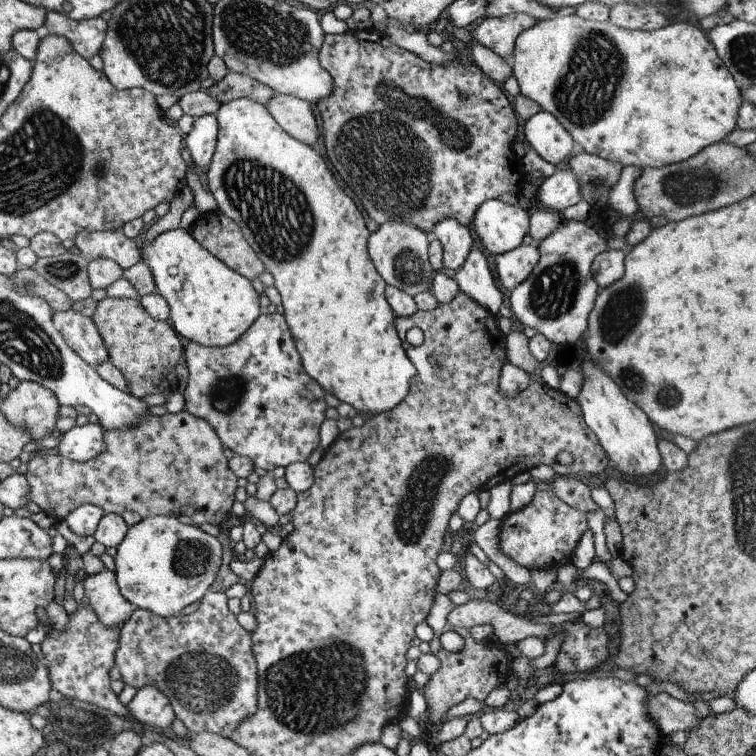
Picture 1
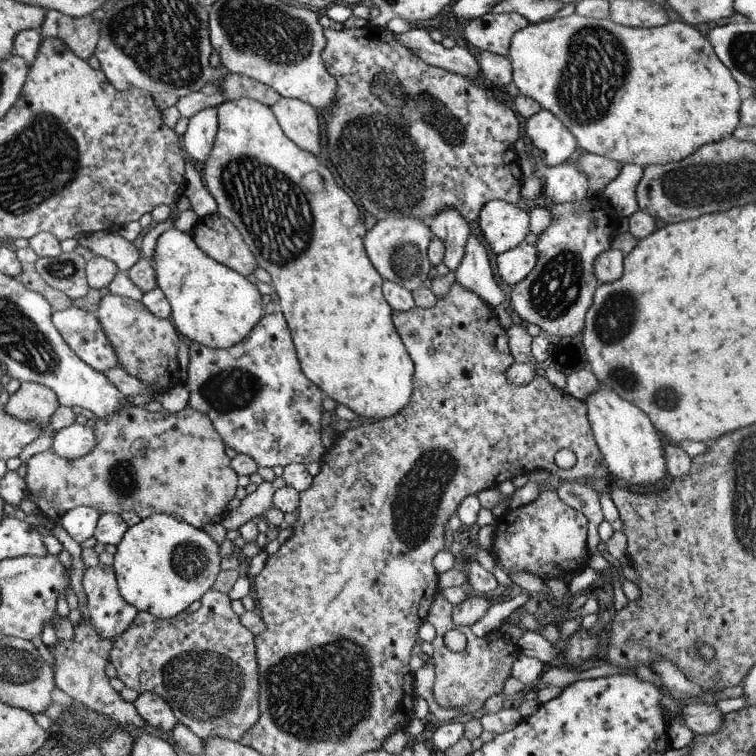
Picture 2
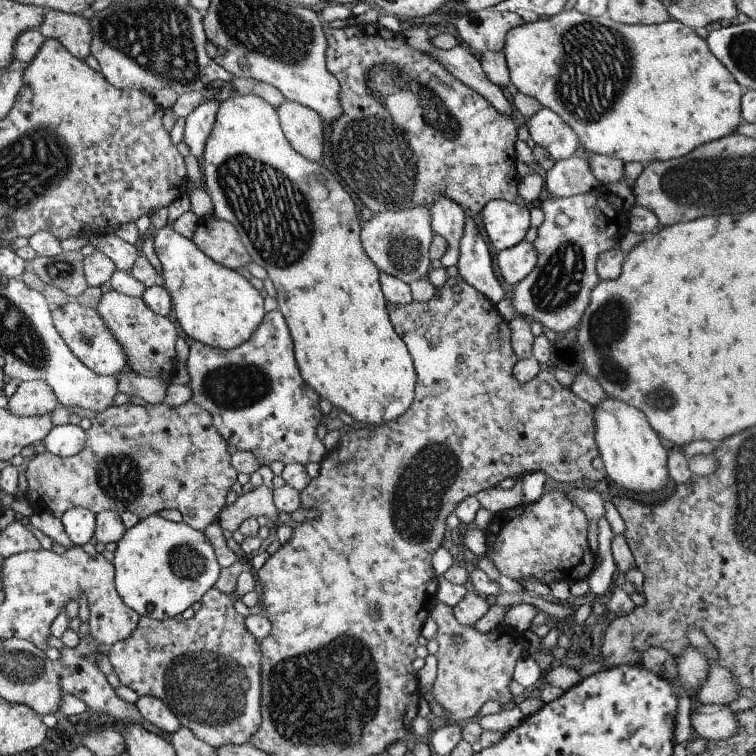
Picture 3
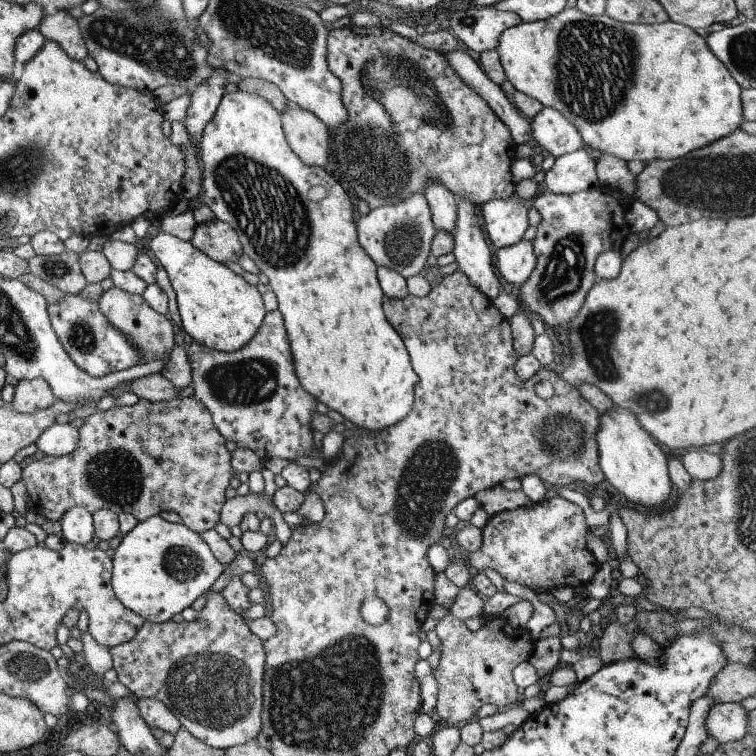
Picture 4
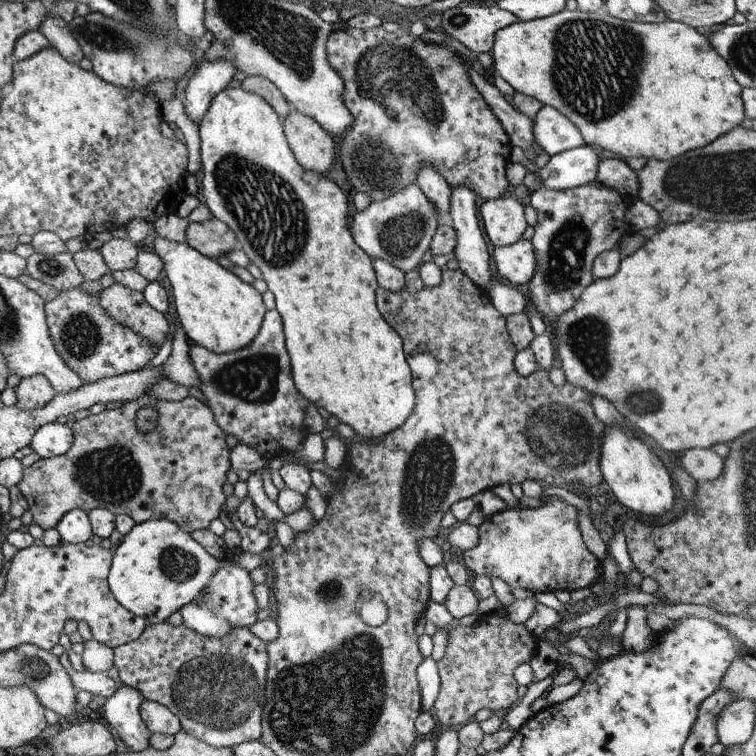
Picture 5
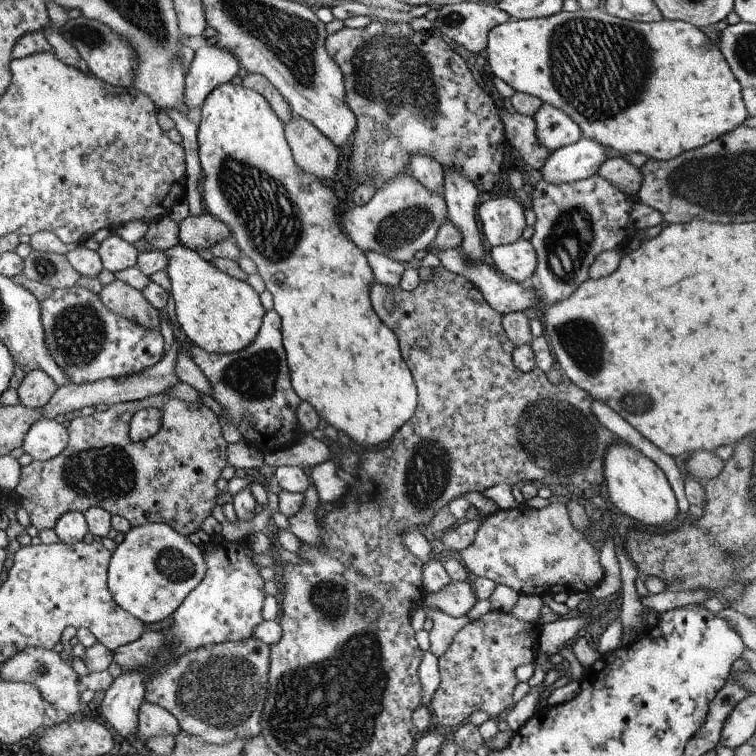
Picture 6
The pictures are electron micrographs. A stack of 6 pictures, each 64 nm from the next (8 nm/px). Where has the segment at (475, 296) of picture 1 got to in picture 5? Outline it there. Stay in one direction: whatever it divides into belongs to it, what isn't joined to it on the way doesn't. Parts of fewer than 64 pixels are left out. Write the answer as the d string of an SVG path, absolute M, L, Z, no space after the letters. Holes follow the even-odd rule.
M450 187L450 209L448 212L448 223L453 227L456 236L456 243L452 250L454 257L457 260L458 269L469 280L477 285L480 289L487 291L492 284L492 274L489 271L491 268L491 257L487 253L487 244L481 236L479 230L479 222L477 222L477 206L475 206L475 195L468 188Z

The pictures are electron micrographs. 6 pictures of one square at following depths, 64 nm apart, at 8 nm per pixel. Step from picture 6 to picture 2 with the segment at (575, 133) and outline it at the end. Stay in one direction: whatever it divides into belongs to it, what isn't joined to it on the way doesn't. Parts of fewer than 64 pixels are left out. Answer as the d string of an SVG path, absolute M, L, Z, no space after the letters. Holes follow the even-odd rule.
M540 108L539 112L523 123L535 155L543 155L543 165L552 167L561 164L577 148L575 137L570 130L548 110Z

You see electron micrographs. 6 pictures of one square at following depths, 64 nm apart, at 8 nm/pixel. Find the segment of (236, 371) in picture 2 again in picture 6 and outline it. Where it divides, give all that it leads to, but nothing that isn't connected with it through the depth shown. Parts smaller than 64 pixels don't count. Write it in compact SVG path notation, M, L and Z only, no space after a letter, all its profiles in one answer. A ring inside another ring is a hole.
M273 310L264 311L262 321L251 344L231 354L209 354L199 347L191 348L191 360L205 376L211 389L210 397L221 406L220 421L235 426L243 440L250 442L262 454L272 453L289 446L303 436L303 430L295 419L295 408L302 401L290 385L290 374L280 333L280 318Z

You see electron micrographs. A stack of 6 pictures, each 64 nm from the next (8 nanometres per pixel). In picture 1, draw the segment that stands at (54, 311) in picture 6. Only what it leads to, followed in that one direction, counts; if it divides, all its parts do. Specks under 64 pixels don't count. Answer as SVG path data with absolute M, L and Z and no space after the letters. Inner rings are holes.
M68 309L52 312L51 321L67 347L75 352L82 362L93 368L101 362L109 362L105 342L99 336L91 318Z

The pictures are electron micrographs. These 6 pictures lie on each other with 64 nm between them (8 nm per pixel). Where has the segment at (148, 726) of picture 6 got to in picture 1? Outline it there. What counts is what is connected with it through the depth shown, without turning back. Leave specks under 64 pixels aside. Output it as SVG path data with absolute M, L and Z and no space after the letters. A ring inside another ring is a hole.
M143 686L136 690L135 696L131 698L125 708L143 726L149 726L157 732L168 727L174 720L174 714L167 698L155 690L155 686Z

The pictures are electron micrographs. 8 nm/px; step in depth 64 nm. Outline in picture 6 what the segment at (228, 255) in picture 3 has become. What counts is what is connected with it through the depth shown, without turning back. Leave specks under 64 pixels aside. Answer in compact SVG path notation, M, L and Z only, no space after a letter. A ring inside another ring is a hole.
M209 213L198 217L189 214L178 224L178 239L184 247L191 250L209 250L221 240L231 240L226 224Z

